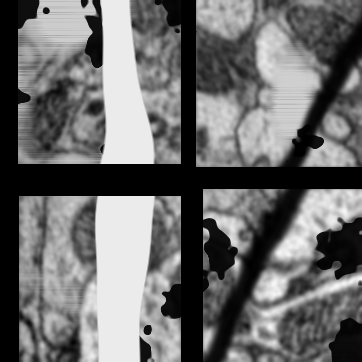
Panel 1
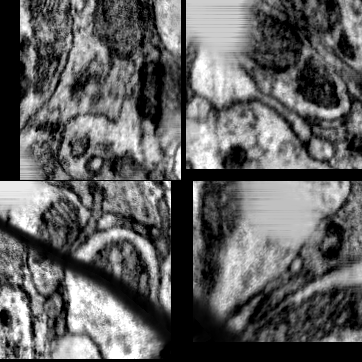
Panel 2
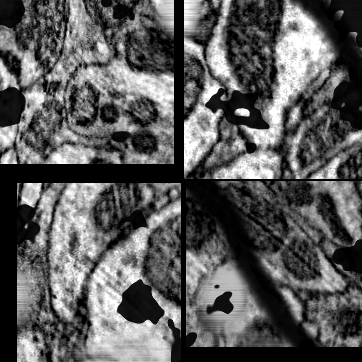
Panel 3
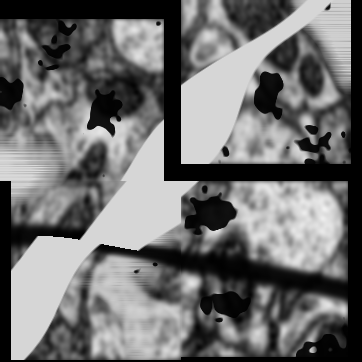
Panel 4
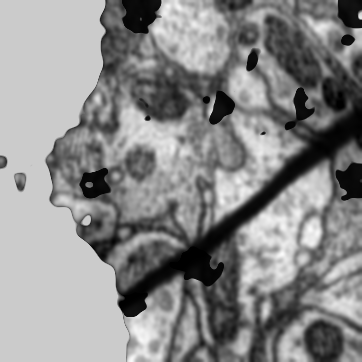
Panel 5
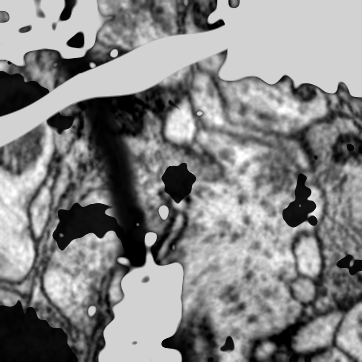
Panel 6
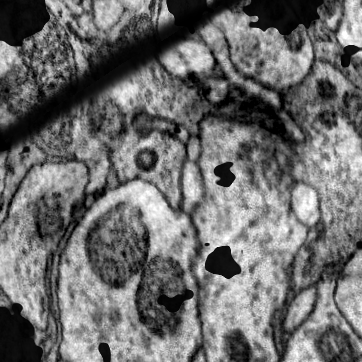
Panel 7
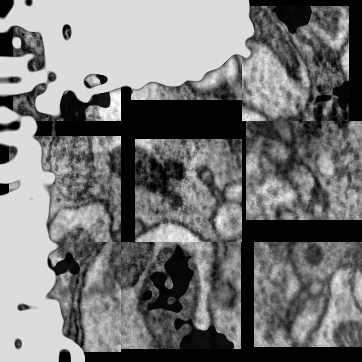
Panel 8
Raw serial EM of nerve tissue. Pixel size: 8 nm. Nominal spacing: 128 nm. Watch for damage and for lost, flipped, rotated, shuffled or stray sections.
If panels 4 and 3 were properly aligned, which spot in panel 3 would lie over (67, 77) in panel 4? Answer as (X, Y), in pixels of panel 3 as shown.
(103, 38)

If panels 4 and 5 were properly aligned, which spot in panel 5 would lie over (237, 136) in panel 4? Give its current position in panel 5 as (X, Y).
(238, 126)

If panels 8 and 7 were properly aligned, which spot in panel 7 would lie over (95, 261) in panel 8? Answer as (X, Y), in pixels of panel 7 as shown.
(70, 248)

